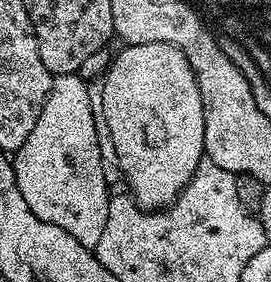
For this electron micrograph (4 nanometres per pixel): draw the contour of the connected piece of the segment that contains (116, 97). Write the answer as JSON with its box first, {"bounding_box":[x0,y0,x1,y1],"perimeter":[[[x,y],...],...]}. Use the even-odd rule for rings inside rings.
{"bounding_box":[101,43,205,209],"perimeter":[[[141,43],[120,50],[101,81],[103,110],[117,151],[119,172],[139,206],[163,209],[175,202],[205,157],[201,91],[194,71],[177,47]]]}

